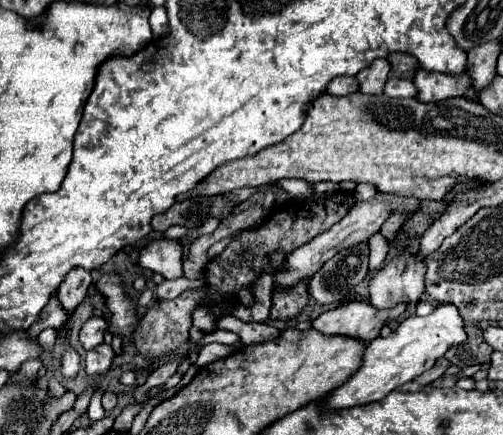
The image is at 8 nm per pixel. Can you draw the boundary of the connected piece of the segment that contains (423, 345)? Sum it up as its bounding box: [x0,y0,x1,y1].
[324,305,466,409]

